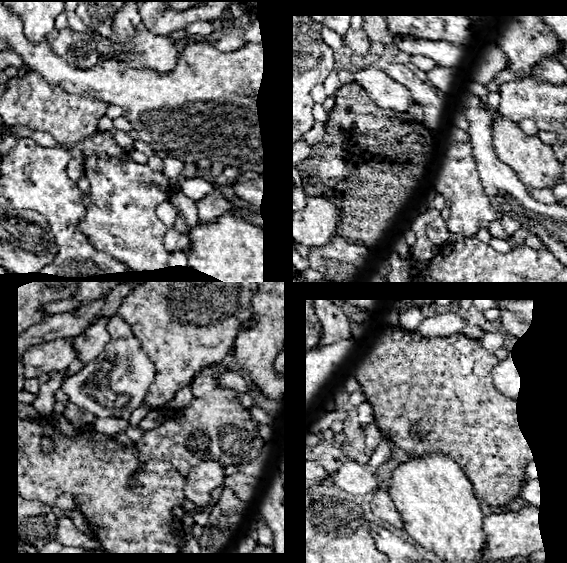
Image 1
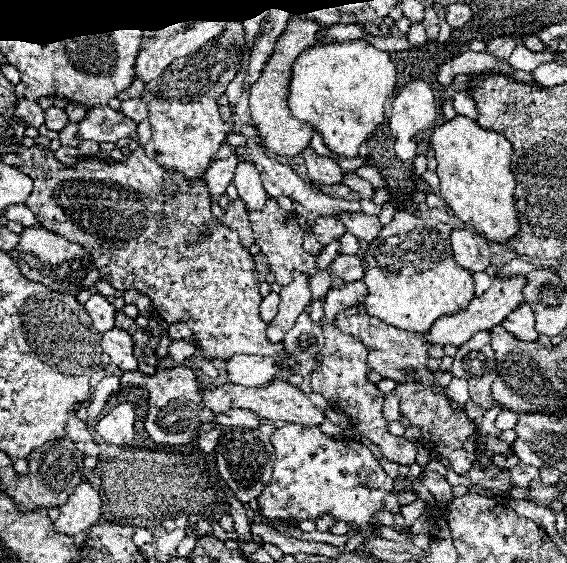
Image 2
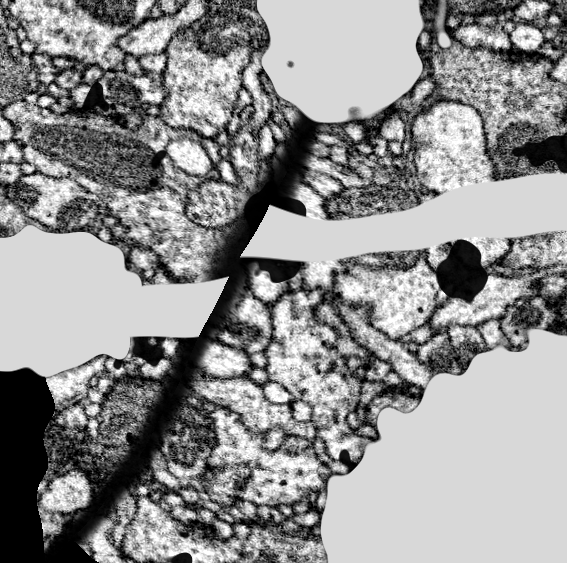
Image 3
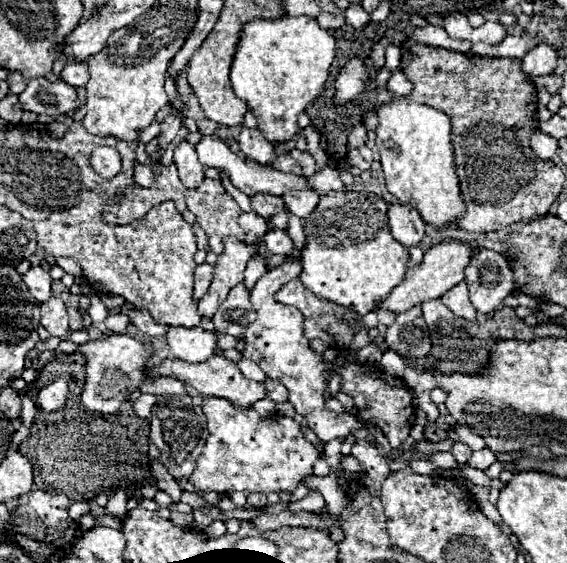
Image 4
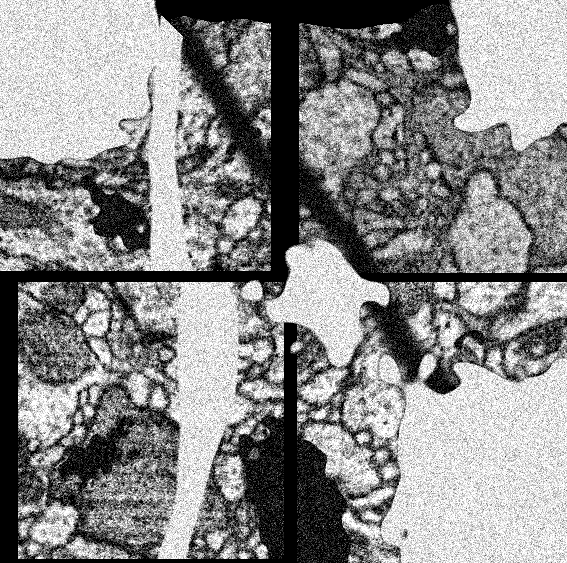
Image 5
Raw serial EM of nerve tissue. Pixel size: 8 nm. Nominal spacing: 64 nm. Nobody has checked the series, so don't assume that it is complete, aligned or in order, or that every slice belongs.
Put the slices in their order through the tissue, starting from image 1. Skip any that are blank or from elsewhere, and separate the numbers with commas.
1, 5, 3, 4, 2

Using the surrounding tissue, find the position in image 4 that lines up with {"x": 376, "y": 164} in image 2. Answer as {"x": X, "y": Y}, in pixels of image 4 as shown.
{"x": 314, "y": 136}

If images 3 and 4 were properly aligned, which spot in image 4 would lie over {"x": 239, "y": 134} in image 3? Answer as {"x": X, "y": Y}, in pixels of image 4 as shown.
{"x": 153, "y": 133}

